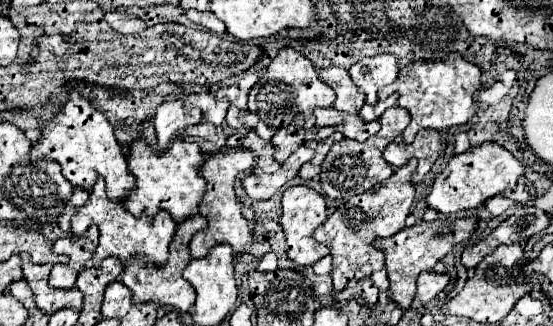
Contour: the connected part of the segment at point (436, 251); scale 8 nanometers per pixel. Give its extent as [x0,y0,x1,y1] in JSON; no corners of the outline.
[373,218,475,310]

